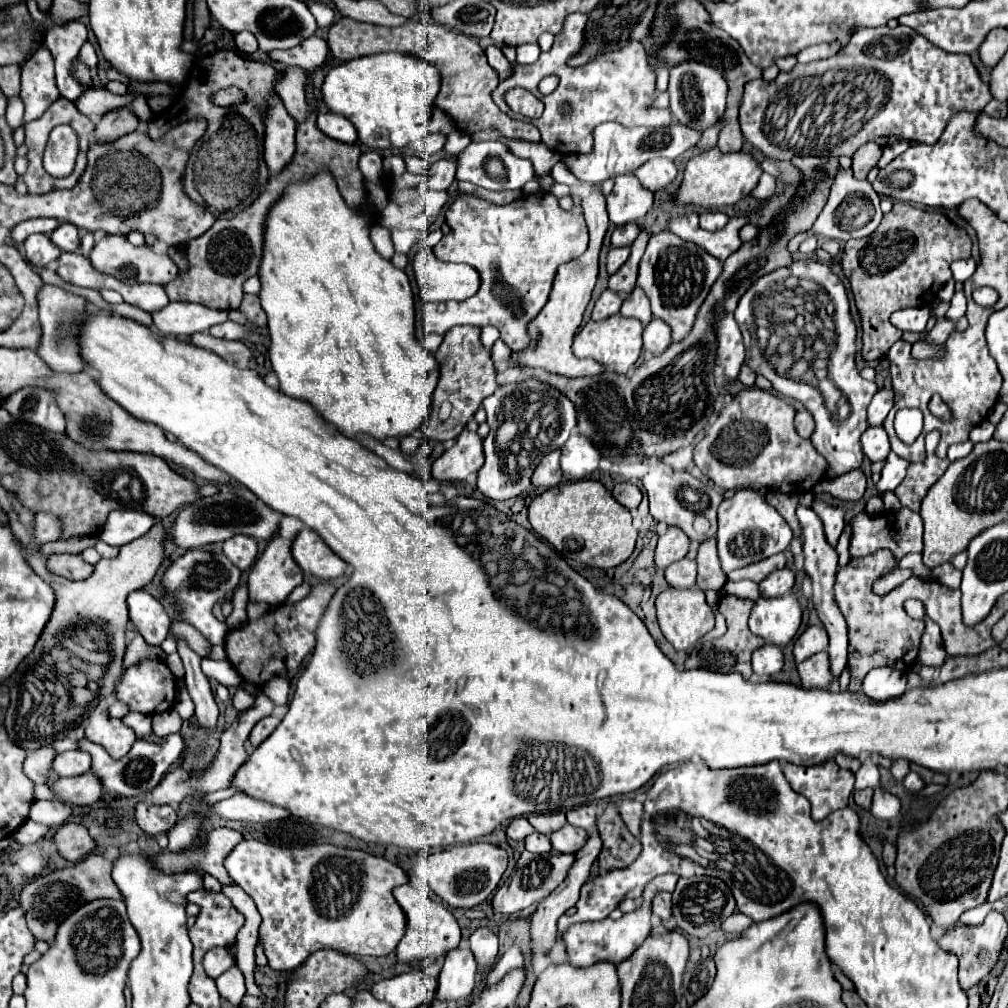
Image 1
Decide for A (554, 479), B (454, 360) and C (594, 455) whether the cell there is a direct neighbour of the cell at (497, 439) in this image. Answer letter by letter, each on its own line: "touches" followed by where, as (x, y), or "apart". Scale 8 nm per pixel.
A: touches (538, 464)
B: touches (489, 395)
C: touches (567, 439)

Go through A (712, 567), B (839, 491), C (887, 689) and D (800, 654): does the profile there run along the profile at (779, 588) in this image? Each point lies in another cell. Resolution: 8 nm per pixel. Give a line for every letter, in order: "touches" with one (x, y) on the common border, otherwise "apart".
A: apart
B: apart
C: apart
D: apart

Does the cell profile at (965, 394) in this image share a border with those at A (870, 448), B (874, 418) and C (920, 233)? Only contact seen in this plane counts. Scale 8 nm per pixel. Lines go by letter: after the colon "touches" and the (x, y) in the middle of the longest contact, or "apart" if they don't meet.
A: touches (887, 436)
B: touches (891, 407)
C: touches (891, 346)

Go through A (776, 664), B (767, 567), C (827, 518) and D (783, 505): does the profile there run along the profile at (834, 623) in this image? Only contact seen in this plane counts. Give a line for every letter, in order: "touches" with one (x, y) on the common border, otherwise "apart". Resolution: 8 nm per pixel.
A: apart
B: apart
C: touches (822, 527)
D: touches (798, 518)

